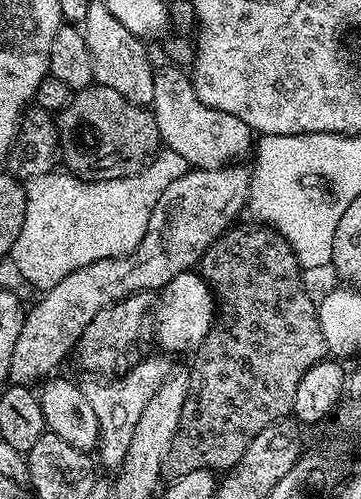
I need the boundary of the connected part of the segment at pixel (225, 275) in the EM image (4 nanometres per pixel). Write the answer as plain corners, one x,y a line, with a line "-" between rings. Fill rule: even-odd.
262,223
243,224
236,224
214,241
203,252
197,266
215,295
217,312
209,335
205,335
190,358
187,398
185,407
181,407
181,423
177,427
177,435
173,435
173,447
169,447
169,455
165,455
163,460
162,480
167,483
181,475
189,475
189,471
230,471
241,455
245,455
249,443
253,443
253,439
257,439
269,423
292,416
297,383
301,383
309,367
328,356
317,305
314,300
311,302
303,286
304,274
293,249
276,229
269,229

